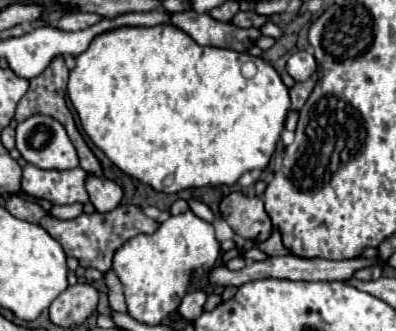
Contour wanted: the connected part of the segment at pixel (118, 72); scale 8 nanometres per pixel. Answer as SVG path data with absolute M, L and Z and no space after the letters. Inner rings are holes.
M155 25L155 27L119 27L107 33L97 35L91 45L87 47L85 53L75 57L77 65L71 71L67 83L67 96L71 99L82 129L89 135L89 139L127 175L139 179L145 185L151 185L155 191L163 193L179 193L183 189L195 189L195 187L217 187L217 185L233 185L239 181L243 173L249 171L263 171L273 153L275 145L281 137L281 131L285 127L287 113L291 109L291 99L289 99L289 89L281 81L279 73L275 67L261 59L261 57L251 57L247 53L239 53L233 49L217 49L217 47L201 47L197 45L187 33L181 29L175 29L173 25Z

